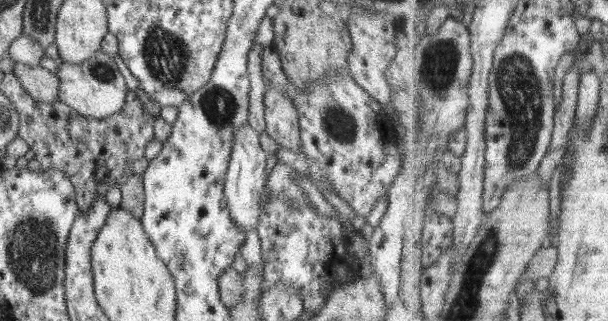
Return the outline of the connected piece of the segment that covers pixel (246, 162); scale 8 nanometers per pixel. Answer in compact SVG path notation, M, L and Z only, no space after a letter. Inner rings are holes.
M249 124L235 131L235 140L233 141L229 168L225 175L223 188L230 217L244 233L257 229L259 224L260 199L262 199L267 179L267 158L268 155L260 146L259 134Z

